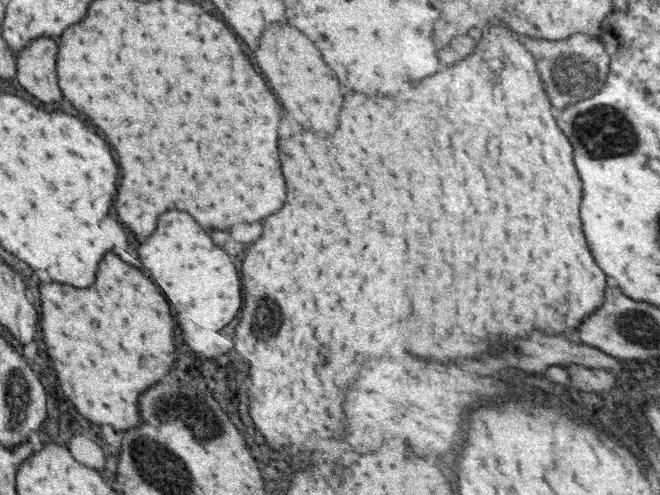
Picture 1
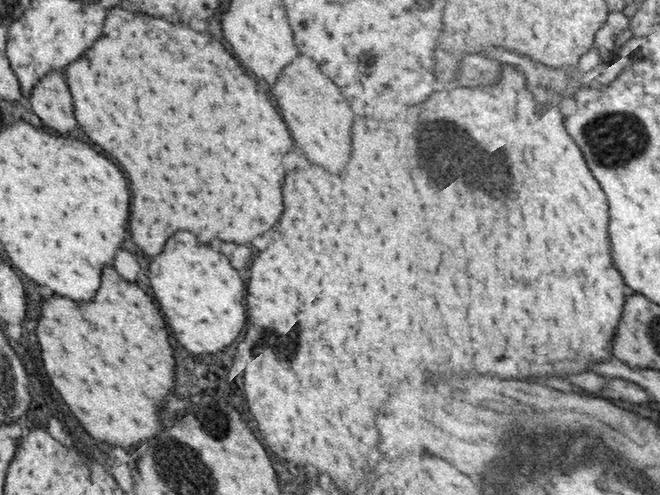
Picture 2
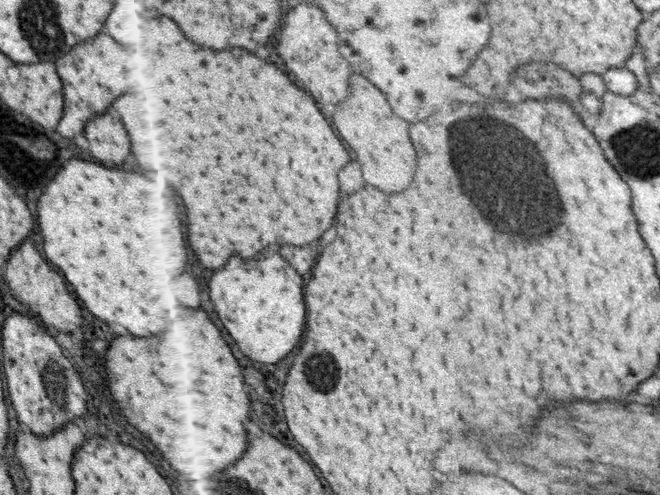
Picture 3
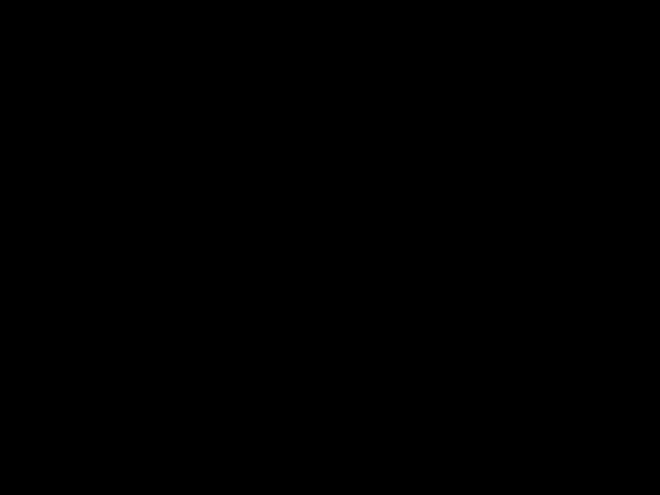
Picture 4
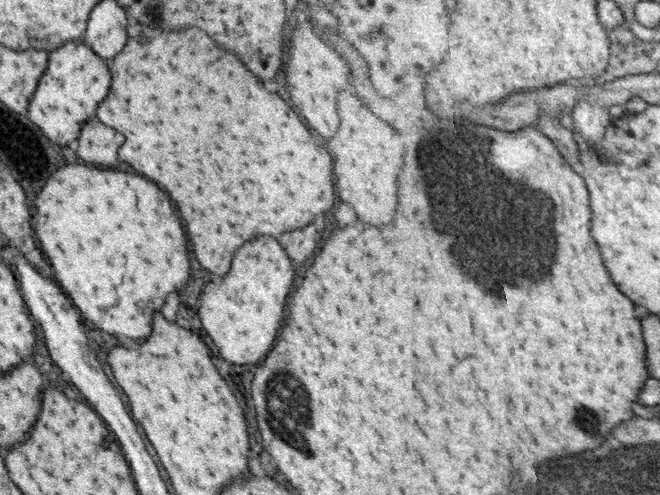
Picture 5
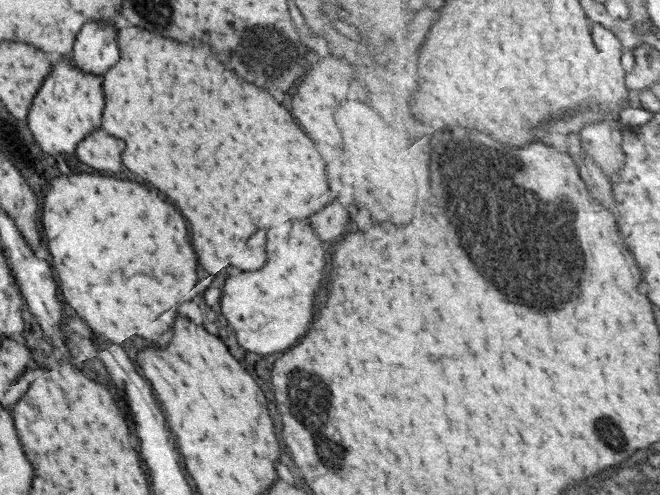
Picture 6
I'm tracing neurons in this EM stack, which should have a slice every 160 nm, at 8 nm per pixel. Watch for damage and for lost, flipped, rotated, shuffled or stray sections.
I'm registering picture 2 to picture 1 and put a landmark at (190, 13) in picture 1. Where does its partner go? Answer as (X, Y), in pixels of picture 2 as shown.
(190, 27)

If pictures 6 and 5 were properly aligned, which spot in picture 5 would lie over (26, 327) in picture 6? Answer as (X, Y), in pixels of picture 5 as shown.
(38, 330)

